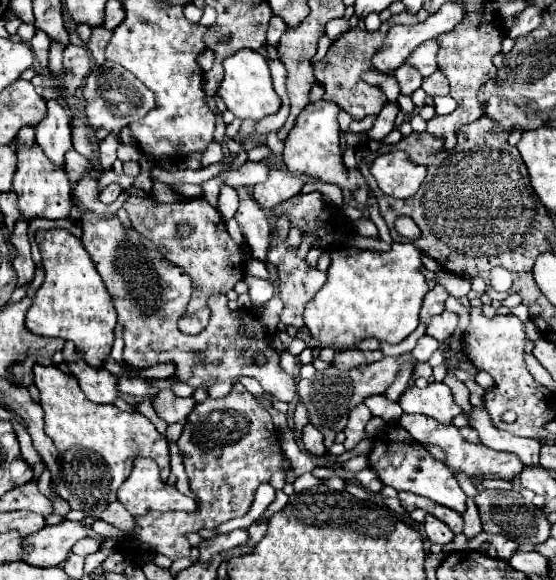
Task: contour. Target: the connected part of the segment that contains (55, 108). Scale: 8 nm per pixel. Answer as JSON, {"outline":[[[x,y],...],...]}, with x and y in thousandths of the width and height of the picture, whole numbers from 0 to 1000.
{"outline":[[[86,174],[86,202],[61,222],[61,243],[76,253],[79,267],[94,281],[115,288],[115,267],[129,257],[129,233],[122,219],[119,188],[108,174]]]}

